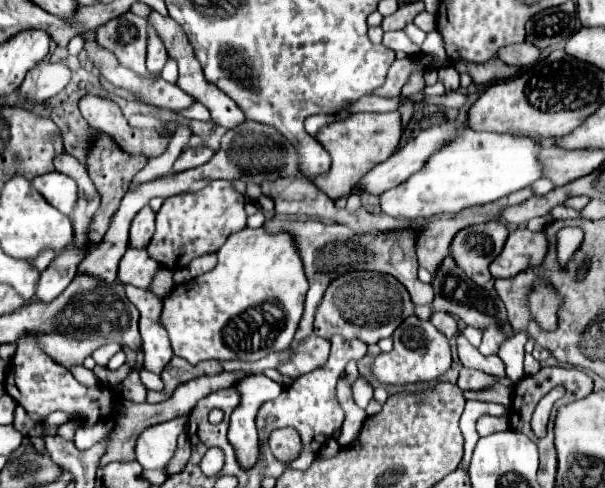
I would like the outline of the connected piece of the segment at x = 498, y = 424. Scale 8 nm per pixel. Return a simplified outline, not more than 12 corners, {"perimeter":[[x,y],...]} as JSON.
{"perimeter":[[507,414],[481,416],[476,429],[480,437],[507,432]]}

